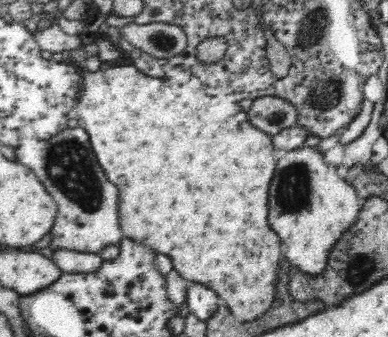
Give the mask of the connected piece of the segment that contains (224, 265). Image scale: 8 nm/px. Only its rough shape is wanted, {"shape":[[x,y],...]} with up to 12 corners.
{"shape":[[79,66],[120,224],[233,317],[274,300],[274,134]]}

